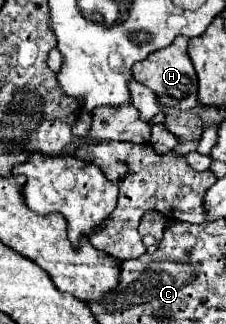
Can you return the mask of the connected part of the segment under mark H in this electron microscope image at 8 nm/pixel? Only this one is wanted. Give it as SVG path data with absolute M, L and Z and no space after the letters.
M179 36L171 46L163 48L159 52L153 52L151 56L147 56L147 60L137 62L131 68L133 78L137 82L145 84L147 88L151 88L163 106L179 108L179 110L195 110L195 108L199 108L197 74L193 70L191 58L187 54L187 44L189 44L189 38L187 36Z

